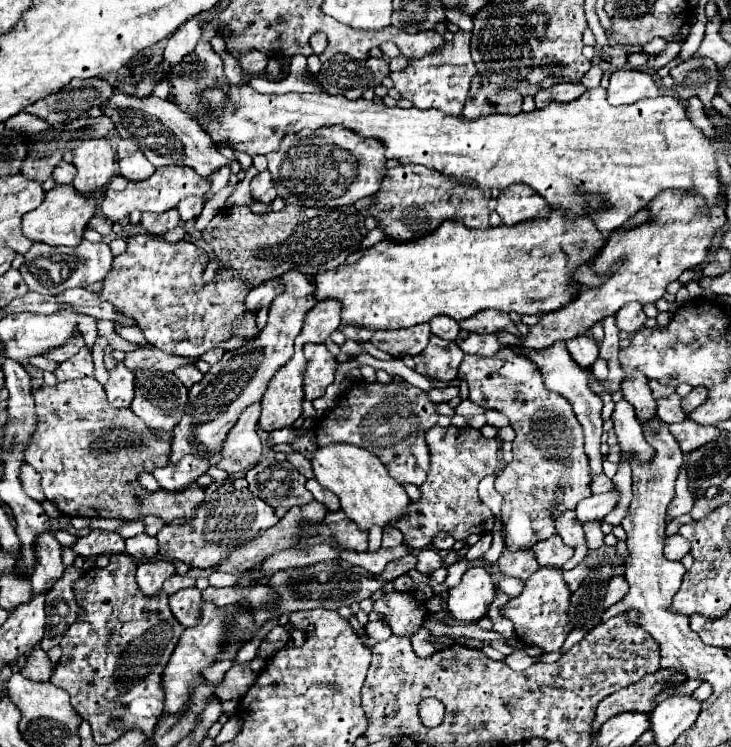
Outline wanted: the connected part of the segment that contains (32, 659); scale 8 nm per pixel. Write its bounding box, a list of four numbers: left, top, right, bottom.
[20,647,54,681]

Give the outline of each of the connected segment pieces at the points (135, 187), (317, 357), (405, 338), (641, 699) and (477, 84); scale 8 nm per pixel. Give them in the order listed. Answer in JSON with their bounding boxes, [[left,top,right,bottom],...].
[[102,165,210,221],[304,345,336,401],[370,323,430,359],[594,669,676,731],[462,75,522,119]]

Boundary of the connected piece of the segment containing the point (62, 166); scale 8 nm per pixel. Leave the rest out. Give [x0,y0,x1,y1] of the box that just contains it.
[52,161,76,183]

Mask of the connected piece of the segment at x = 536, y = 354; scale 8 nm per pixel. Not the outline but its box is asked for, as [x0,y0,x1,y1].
[526,343,604,477]

